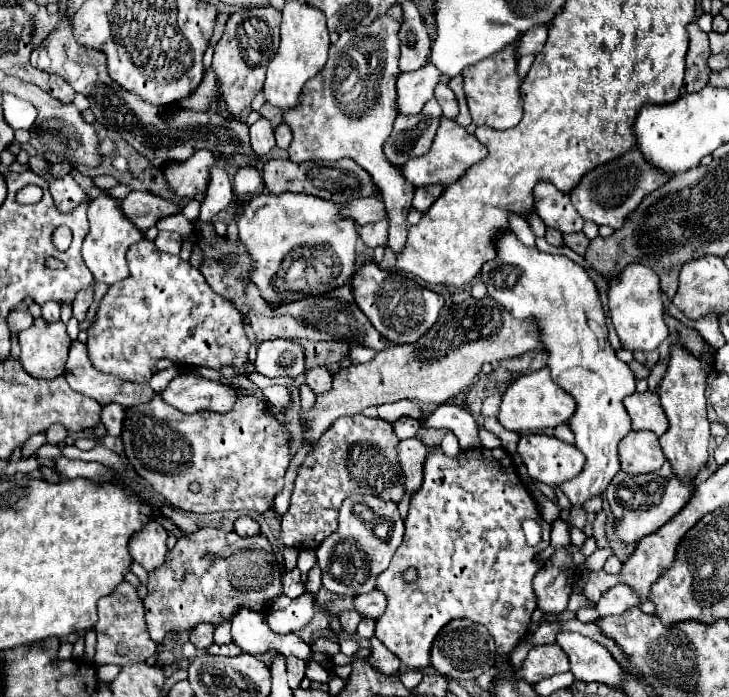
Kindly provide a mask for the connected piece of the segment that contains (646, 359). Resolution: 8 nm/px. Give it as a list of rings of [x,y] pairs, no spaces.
[[[653,350],[653,352],[633,352],[635,360],[643,362],[647,368],[653,368],[655,362],[659,360],[659,350]]]

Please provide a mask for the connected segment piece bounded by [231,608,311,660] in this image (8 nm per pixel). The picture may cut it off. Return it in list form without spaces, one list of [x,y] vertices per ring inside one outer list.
[[[241,608],[231,616],[233,642],[247,654],[265,654],[275,650],[283,656],[297,656],[307,660],[311,656],[311,646],[305,644],[297,634],[275,634],[267,624],[265,612],[255,612]]]

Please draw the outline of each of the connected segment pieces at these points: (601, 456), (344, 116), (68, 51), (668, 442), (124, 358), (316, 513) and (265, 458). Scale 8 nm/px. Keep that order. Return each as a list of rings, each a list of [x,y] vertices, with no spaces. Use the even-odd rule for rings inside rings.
[[[513,232],[503,234],[499,238],[497,248],[499,248],[497,264],[509,264],[515,268],[483,268],[481,276],[483,276],[483,282],[487,284],[489,296],[495,298],[499,304],[503,304],[503,308],[509,314],[513,314],[515,318],[519,318],[519,320],[533,318],[537,322],[539,340],[543,344],[543,350],[547,352],[547,368],[551,372],[551,378],[557,386],[561,386],[577,402],[577,410],[575,410],[573,418],[569,420],[569,426],[577,438],[575,446],[585,454],[587,462],[585,462],[583,472],[577,478],[563,482],[563,494],[573,504],[571,518],[569,518],[571,526],[583,528],[585,526],[585,510],[581,508],[583,502],[593,496],[601,496],[607,490],[613,474],[621,470],[619,456],[617,456],[617,444],[625,434],[631,432],[631,420],[629,420],[629,414],[625,412],[623,398],[635,392],[635,376],[633,376],[631,368],[625,362],[621,362],[617,358],[615,350],[611,348],[611,344],[607,340],[607,320],[605,320],[599,290],[597,290],[595,282],[589,278],[589,274],[579,264],[575,264],[567,256],[545,254],[545,252],[539,252],[537,248],[527,248],[515,238]]]
[[[393,4],[387,14],[373,20],[365,34],[347,30],[331,44],[325,68],[301,90],[299,104],[283,114],[283,122],[293,130],[289,146],[291,162],[341,160],[350,158],[366,170],[381,190],[389,214],[387,246],[401,252],[407,240],[407,214],[411,210],[413,186],[383,158],[383,142],[391,134],[395,108],[395,82],[399,70],[399,26],[403,22],[401,4]]]
[[[63,18],[59,22],[59,28],[45,40],[45,44],[31,52],[31,64],[43,72],[59,74],[75,92],[83,94],[91,102],[91,110],[99,126],[103,126],[117,138],[125,138],[137,152],[147,156],[155,166],[163,166],[163,162],[167,160],[187,160],[199,148],[207,148],[215,156],[237,154],[239,158],[251,164],[259,164],[263,160],[261,156],[253,154],[249,144],[249,126],[239,118],[183,110],[183,114],[179,114],[179,118],[175,118],[171,126],[163,126],[163,122],[159,122],[159,114],[163,114],[165,108],[151,106],[149,102],[135,98],[135,94],[119,90],[107,74],[107,62],[103,54],[99,54],[97,50],[83,50],[83,46],[79,46],[75,38],[71,38],[69,18]]]
[[[673,344],[669,366],[657,392],[661,406],[669,418],[669,430],[659,438],[659,442],[675,474],[679,474],[679,478],[683,480],[695,478],[699,468],[705,466],[707,462],[709,420],[705,410],[705,388],[707,388],[707,376],[711,374],[711,370],[707,370],[705,366],[707,364],[703,364],[703,360],[693,356],[683,344]]]
[[[143,238],[127,250],[129,276],[119,284],[111,286],[103,300],[99,302],[95,322],[87,330],[87,354],[91,364],[105,374],[113,374],[131,384],[147,384],[155,372],[159,360],[167,358],[173,364],[219,368],[231,364],[241,368],[247,360],[249,338],[243,330],[241,314],[235,304],[219,294],[215,294],[203,274],[179,256],[161,252],[155,242]]]
[[[357,414],[355,418],[339,418],[313,446],[313,452],[307,454],[305,462],[297,470],[293,494],[291,494],[291,506],[283,514],[281,520],[281,540],[285,546],[293,546],[299,550],[315,550],[327,534],[331,534],[337,526],[337,512],[341,502],[351,496],[353,492],[363,494],[379,494],[381,498],[389,498],[393,502],[399,502],[403,496],[403,484],[399,478],[399,464],[395,462],[395,446],[397,438],[391,434],[391,424],[381,418],[367,418],[363,414]]]
[[[155,394],[149,402],[137,404],[125,410],[121,440],[125,446],[125,456],[135,468],[135,472],[149,482],[167,502],[175,508],[189,510],[195,514],[205,512],[259,512],[265,514],[273,506],[273,498],[283,488],[283,476],[291,462],[289,454],[289,432],[279,420],[265,412],[265,400],[245,394],[235,404],[235,410],[227,414],[183,414],[163,402],[159,394]],[[199,482],[201,490],[197,494],[189,492],[189,484]]]

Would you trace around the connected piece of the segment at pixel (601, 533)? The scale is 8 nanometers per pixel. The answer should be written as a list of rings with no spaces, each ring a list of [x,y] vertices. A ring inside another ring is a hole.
[[[599,512],[595,522],[593,522],[593,538],[597,542],[597,548],[605,548],[607,546],[607,534],[605,534],[605,526],[607,526],[607,514]]]

